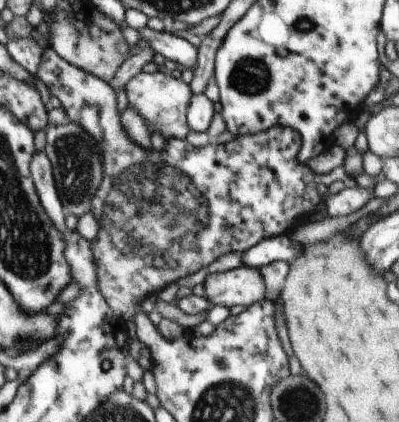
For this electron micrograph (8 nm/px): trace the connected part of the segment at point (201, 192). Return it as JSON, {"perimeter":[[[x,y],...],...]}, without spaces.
{"perimeter":[[[49,46],[42,54],[42,61],[39,67],[37,76],[47,86],[49,92],[56,96],[63,107],[65,114],[81,128],[98,144],[102,156],[102,181],[100,187],[95,190],[93,198],[91,198],[90,205],[92,206],[91,214],[100,220],[101,228],[98,230],[98,236],[90,242],[92,255],[94,256],[94,263],[97,275],[97,286],[100,289],[101,296],[107,301],[109,308],[120,319],[135,320],[140,314],[137,312],[139,303],[146,294],[156,294],[164,286],[178,278],[187,276],[201,267],[207,266],[213,262],[219,255],[226,252],[240,252],[243,253],[251,248],[260,240],[268,239],[271,236],[287,234],[289,231],[295,229],[297,226],[307,222],[307,218],[311,216],[314,208],[320,203],[321,197],[315,190],[315,182],[313,182],[313,174],[297,162],[296,154],[300,150],[300,134],[289,127],[278,127],[275,125],[266,131],[255,133],[254,135],[243,135],[242,137],[235,137],[233,141],[225,144],[211,144],[195,148],[191,146],[185,139],[169,139],[165,142],[163,152],[159,153],[150,148],[149,151],[143,150],[141,147],[134,145],[125,134],[120,123],[120,115],[117,113],[117,106],[115,105],[115,90],[107,82],[93,76],[91,73],[77,68],[66,61],[52,46]]]}

